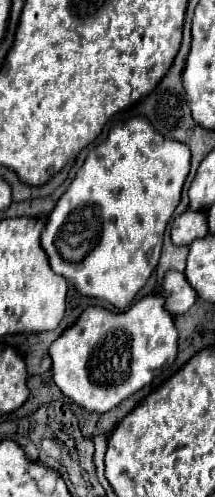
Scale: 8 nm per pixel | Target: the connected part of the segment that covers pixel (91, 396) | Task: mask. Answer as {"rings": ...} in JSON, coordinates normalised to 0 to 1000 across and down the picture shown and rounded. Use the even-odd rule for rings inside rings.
{"rings":[[[693,592],[637,604],[600,624],[544,632],[470,616],[414,616],[367,636],[367,644],[228,696],[228,716],[247,724],[247,765],[321,805],[386,817],[405,829],[507,829],[563,805],[684,777],[721,761],[730,740],[758,732],[805,732],[823,720],[823,680],[833,672],[805,636],[758,620],[758,596],[740,592]]]}

